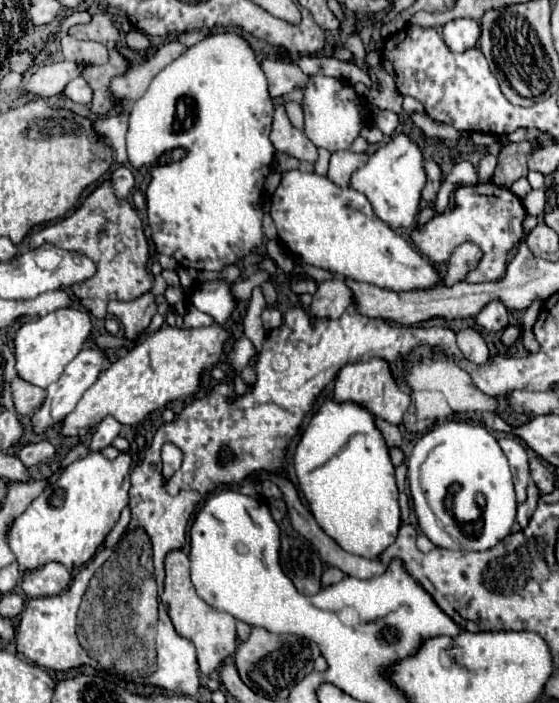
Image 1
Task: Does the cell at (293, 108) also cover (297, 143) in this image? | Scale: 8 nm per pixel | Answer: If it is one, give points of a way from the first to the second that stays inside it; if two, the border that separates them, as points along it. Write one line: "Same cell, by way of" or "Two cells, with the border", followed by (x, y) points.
Two cells, with the border (284, 103), (290, 122), (296, 128), (298, 128), (298, 130), (304, 131)

